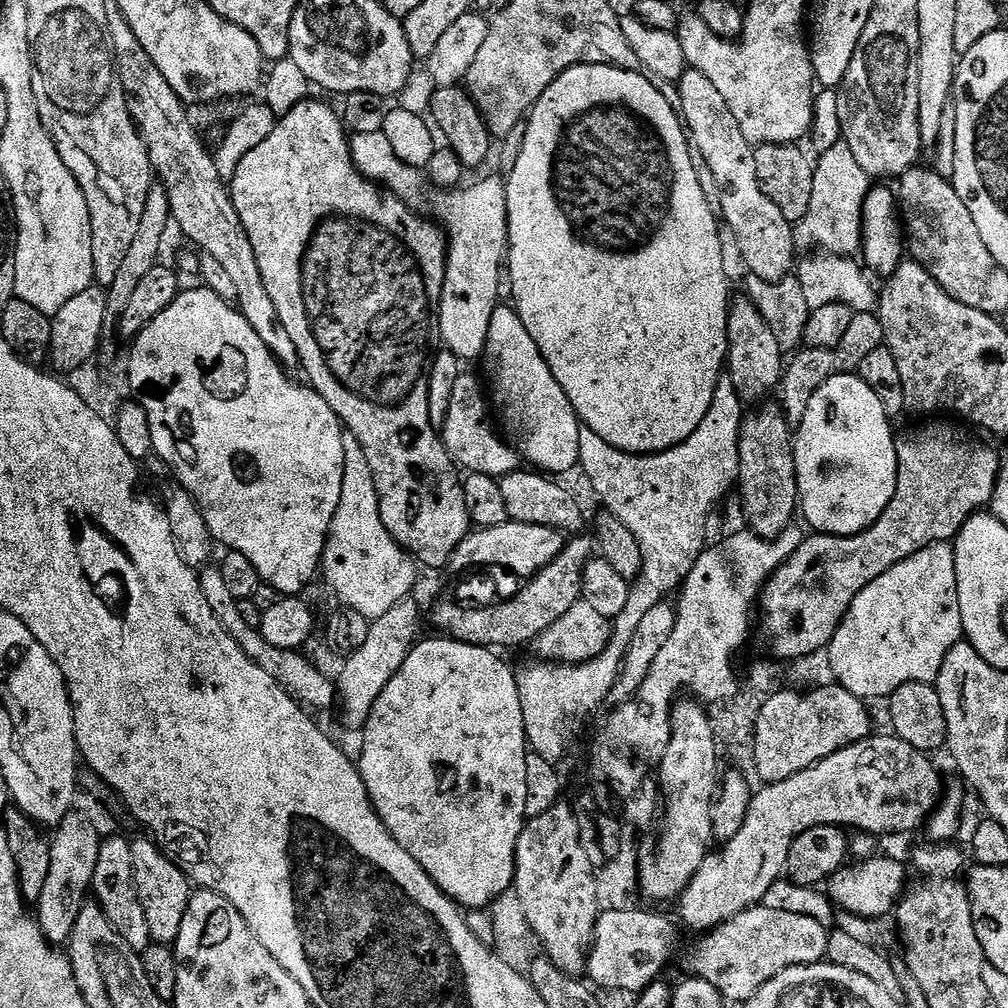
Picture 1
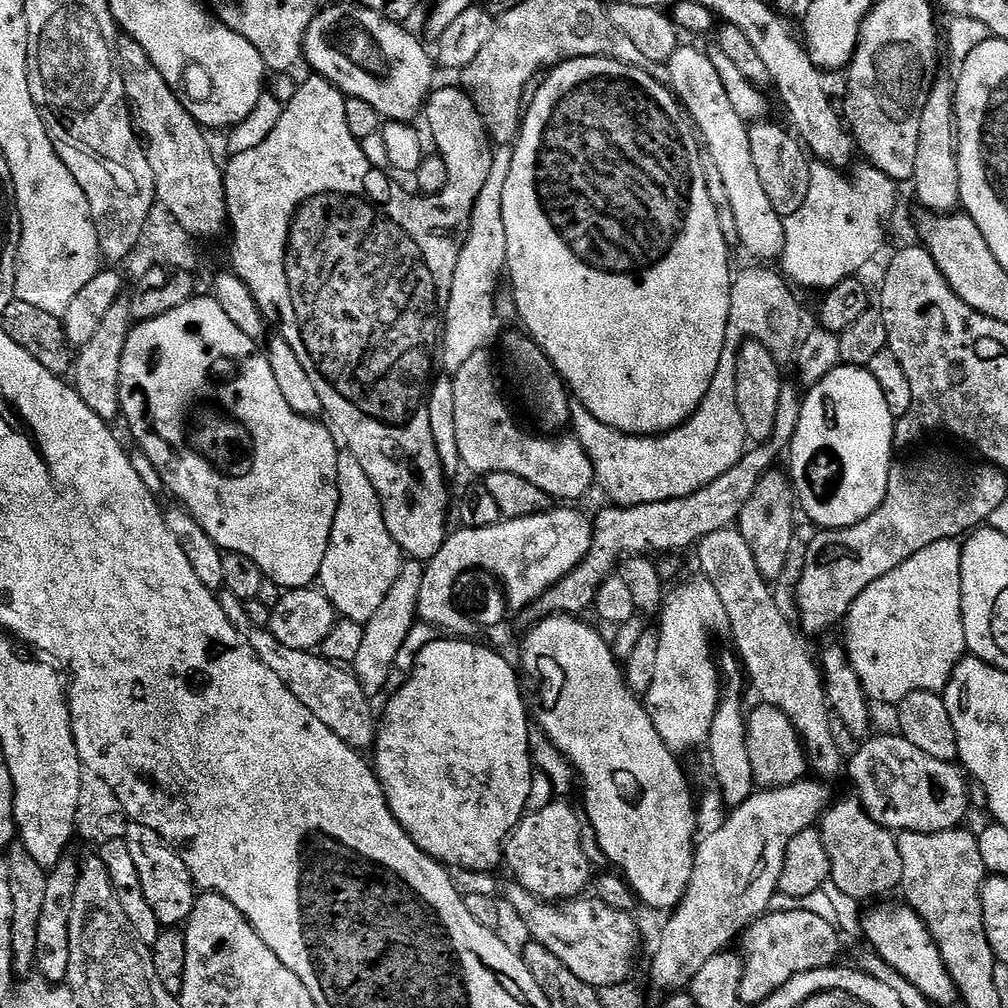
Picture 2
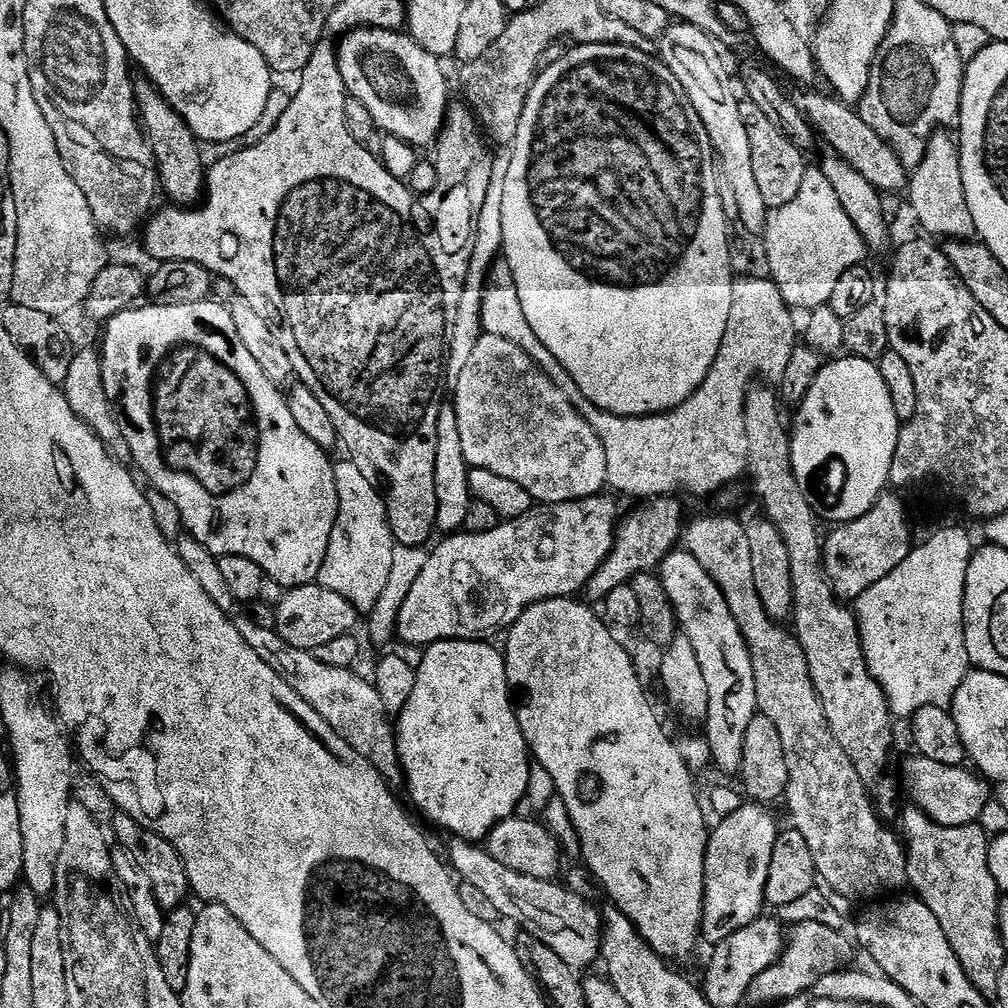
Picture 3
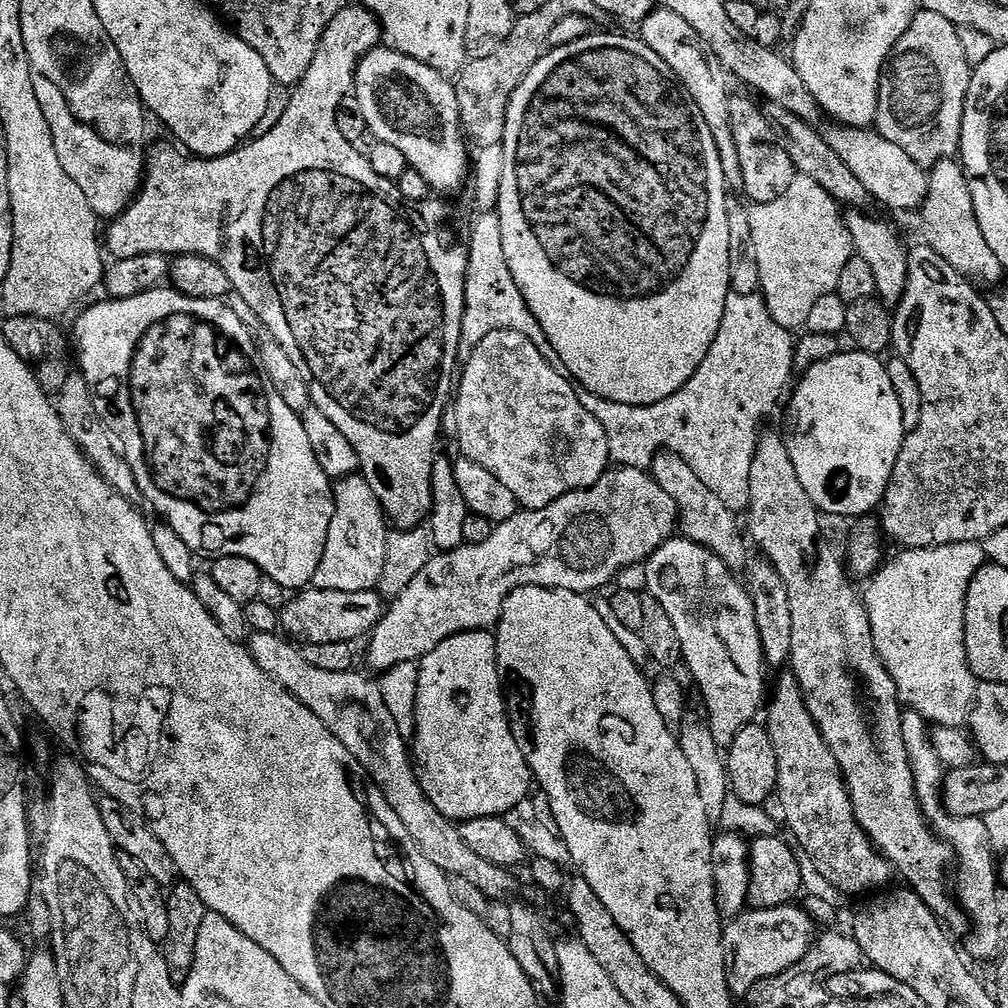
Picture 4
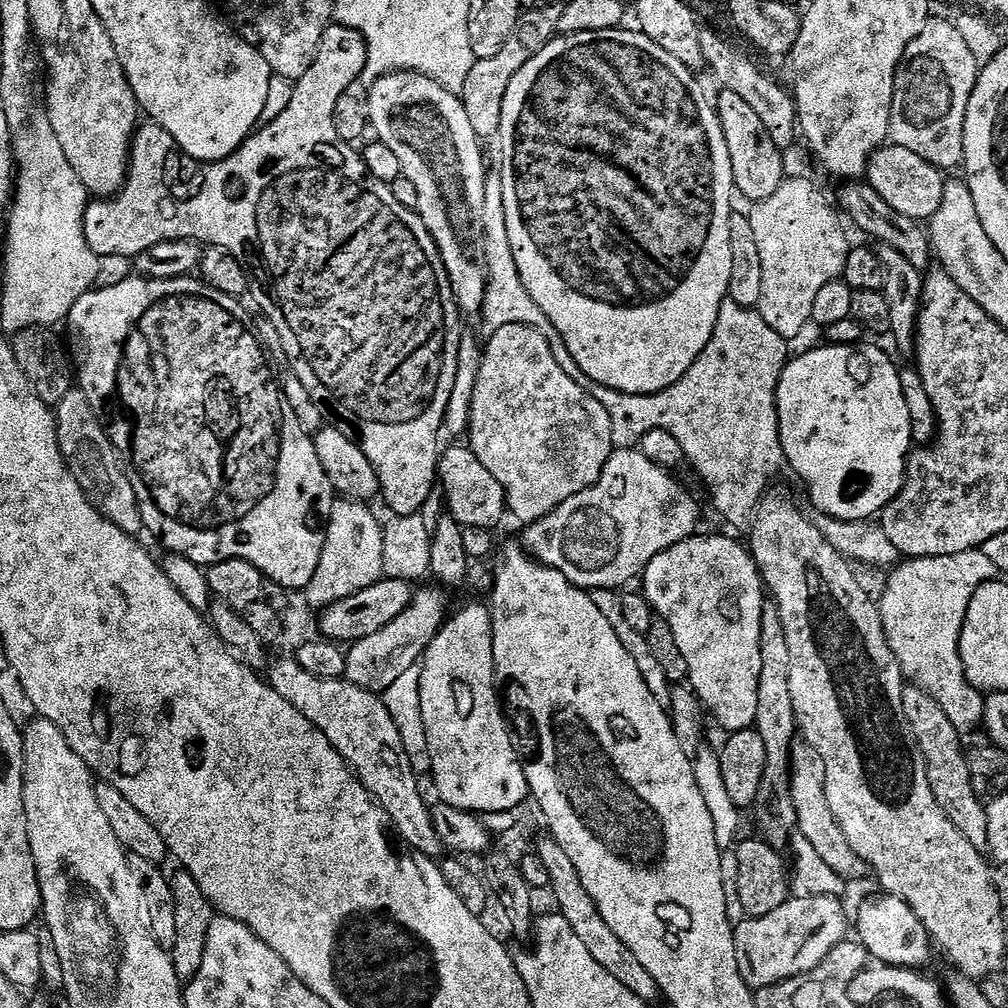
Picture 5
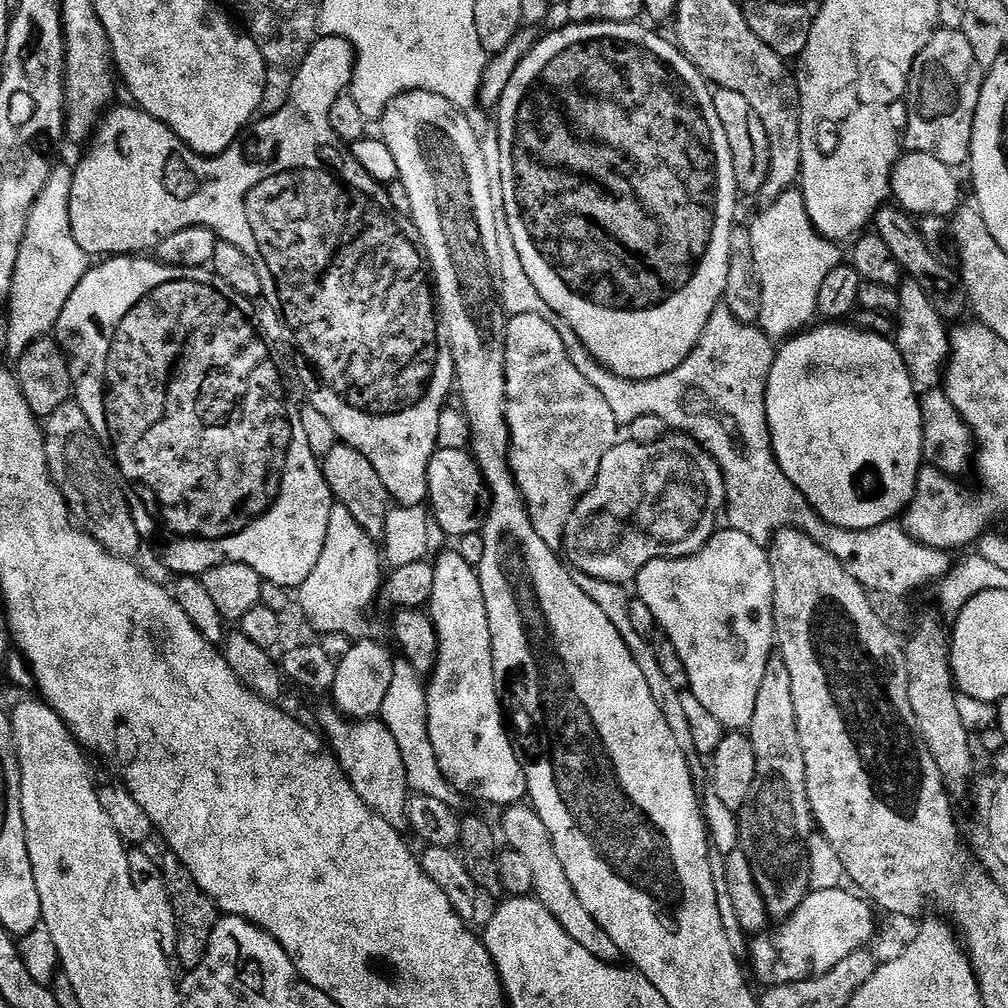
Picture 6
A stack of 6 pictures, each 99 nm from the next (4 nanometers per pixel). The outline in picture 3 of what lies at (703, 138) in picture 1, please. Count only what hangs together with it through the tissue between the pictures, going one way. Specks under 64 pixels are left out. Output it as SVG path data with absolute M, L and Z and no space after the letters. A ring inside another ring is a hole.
M683 22L669 23L668 29L658 41L659 59L668 67L670 74L680 83L690 106L698 110L698 118L702 118L702 126L706 126L706 134L710 134L710 142L715 159L718 161L719 175L734 190L735 201L738 202L740 222L742 226L751 234L760 234L764 231L764 224L768 221L770 209L762 199L762 194L758 187L758 181L754 179L754 165L750 159L750 137L746 134L746 125L742 122L740 113L740 100L732 97L730 89L724 85L724 72L720 69L720 52L717 41L706 35L701 28L695 28L693 24Z

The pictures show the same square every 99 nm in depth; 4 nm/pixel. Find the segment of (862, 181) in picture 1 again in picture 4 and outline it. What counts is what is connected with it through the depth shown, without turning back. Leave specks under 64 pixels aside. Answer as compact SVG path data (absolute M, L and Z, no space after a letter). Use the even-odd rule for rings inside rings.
M797 174L794 182L786 189L782 198L774 198L774 202L752 204L749 211L751 233L754 236L755 253L758 254L760 289L770 314L780 326L789 330L803 329L810 318L810 309L826 294L835 292L838 278L842 278L842 270L846 262L854 254L852 239L844 225L844 212L836 199L814 178L806 178Z

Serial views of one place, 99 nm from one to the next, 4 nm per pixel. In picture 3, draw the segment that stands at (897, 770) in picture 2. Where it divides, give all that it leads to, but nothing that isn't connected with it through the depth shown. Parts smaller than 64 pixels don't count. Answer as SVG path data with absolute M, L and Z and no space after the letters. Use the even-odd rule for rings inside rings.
M912 754L912 757L904 764L904 780L902 776L902 788L908 791L908 796L915 807L920 808L934 822L938 822L942 826L966 826L967 824L975 824L980 819L982 810L986 810L988 801L993 799L994 792L990 787L989 781L975 771L969 770L967 767L961 766L942 766L942 762L930 762L930 758L919 754Z

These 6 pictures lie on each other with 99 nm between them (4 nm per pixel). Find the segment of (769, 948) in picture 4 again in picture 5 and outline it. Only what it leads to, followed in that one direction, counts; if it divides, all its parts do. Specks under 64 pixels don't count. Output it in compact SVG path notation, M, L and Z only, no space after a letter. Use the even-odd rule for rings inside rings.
M793 895L778 910L770 910L770 914L749 916L741 919L734 928L734 950L738 954L738 970L748 987L755 990L774 986L783 980L806 974L814 970L849 935L850 912L844 909L844 900L834 896Z

